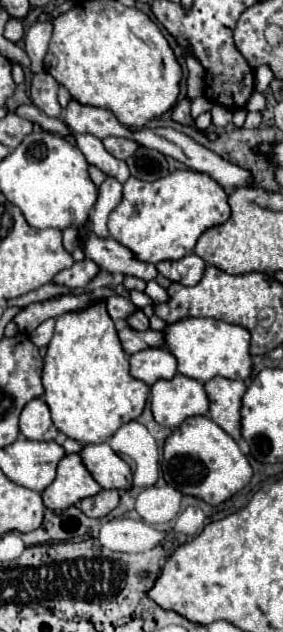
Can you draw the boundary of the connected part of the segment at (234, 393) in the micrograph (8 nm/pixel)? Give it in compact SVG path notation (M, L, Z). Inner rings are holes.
M211 378L205 382L207 396L211 400L209 416L215 424L219 424L231 438L241 440L241 422L239 422L239 406L241 398L247 390L245 382L229 380L229 378Z

